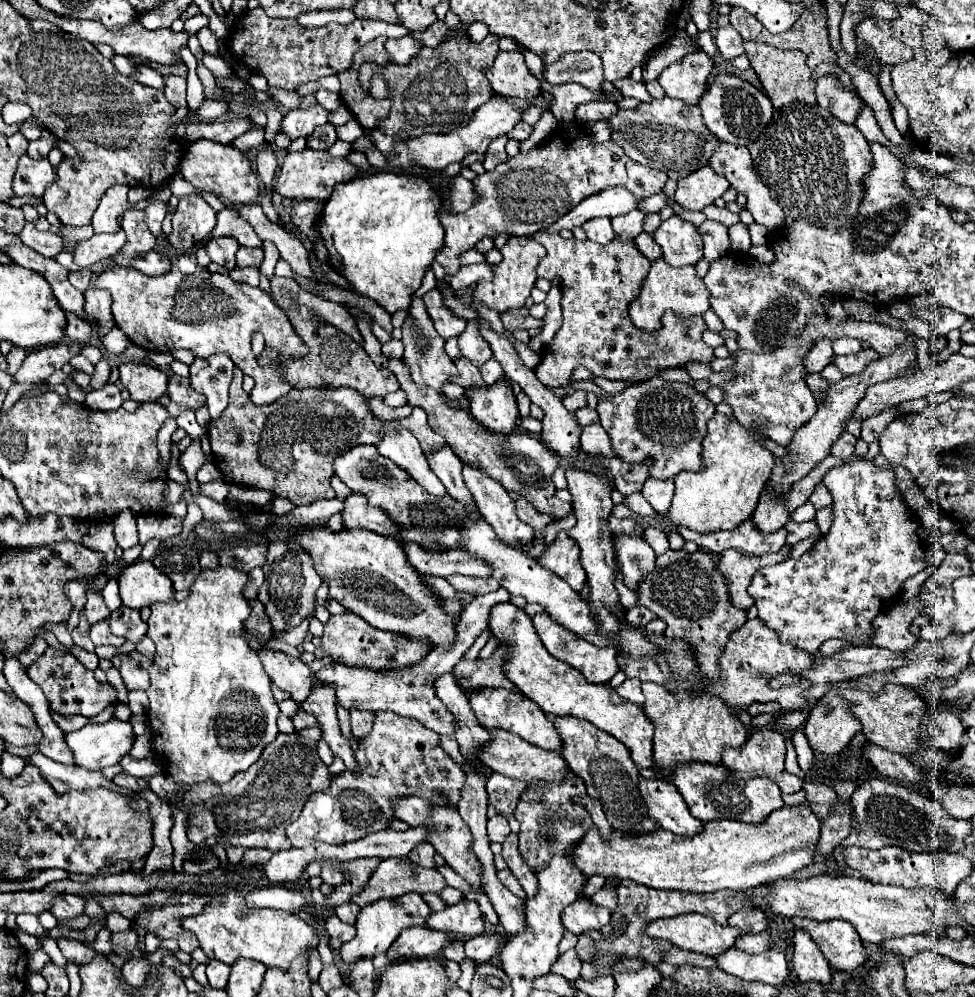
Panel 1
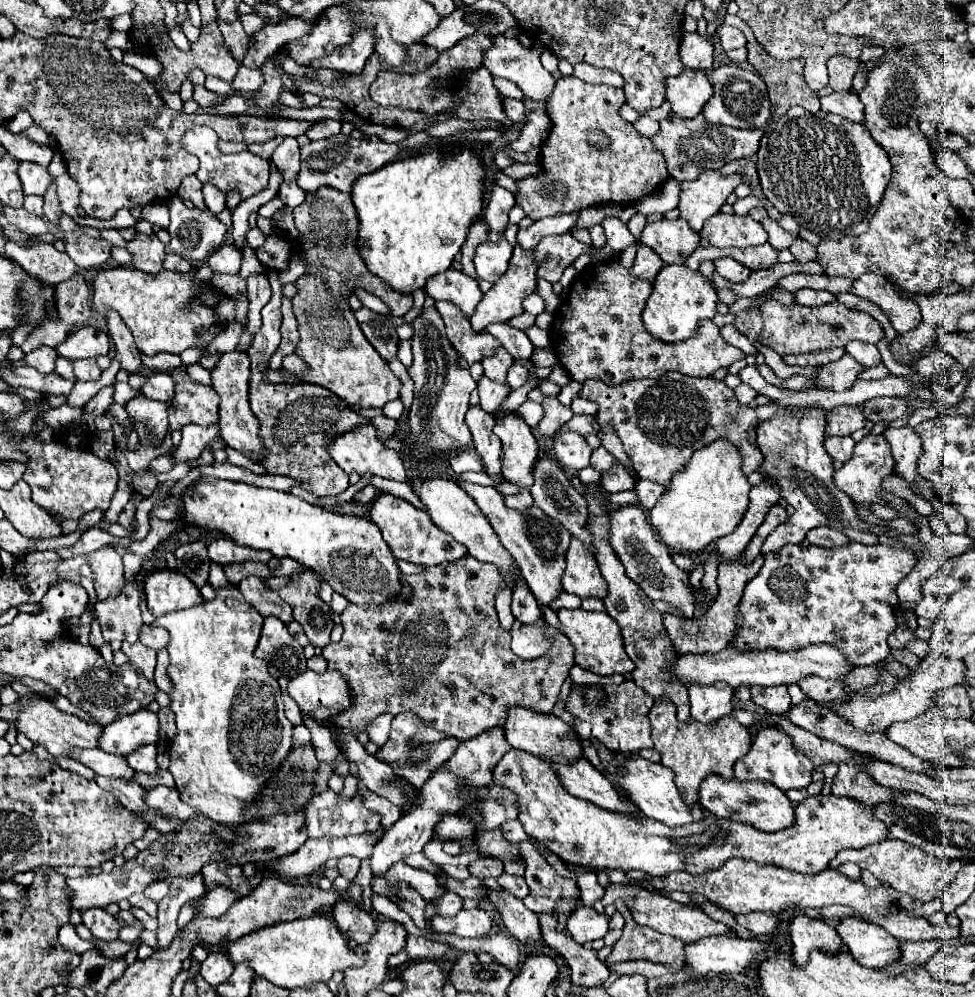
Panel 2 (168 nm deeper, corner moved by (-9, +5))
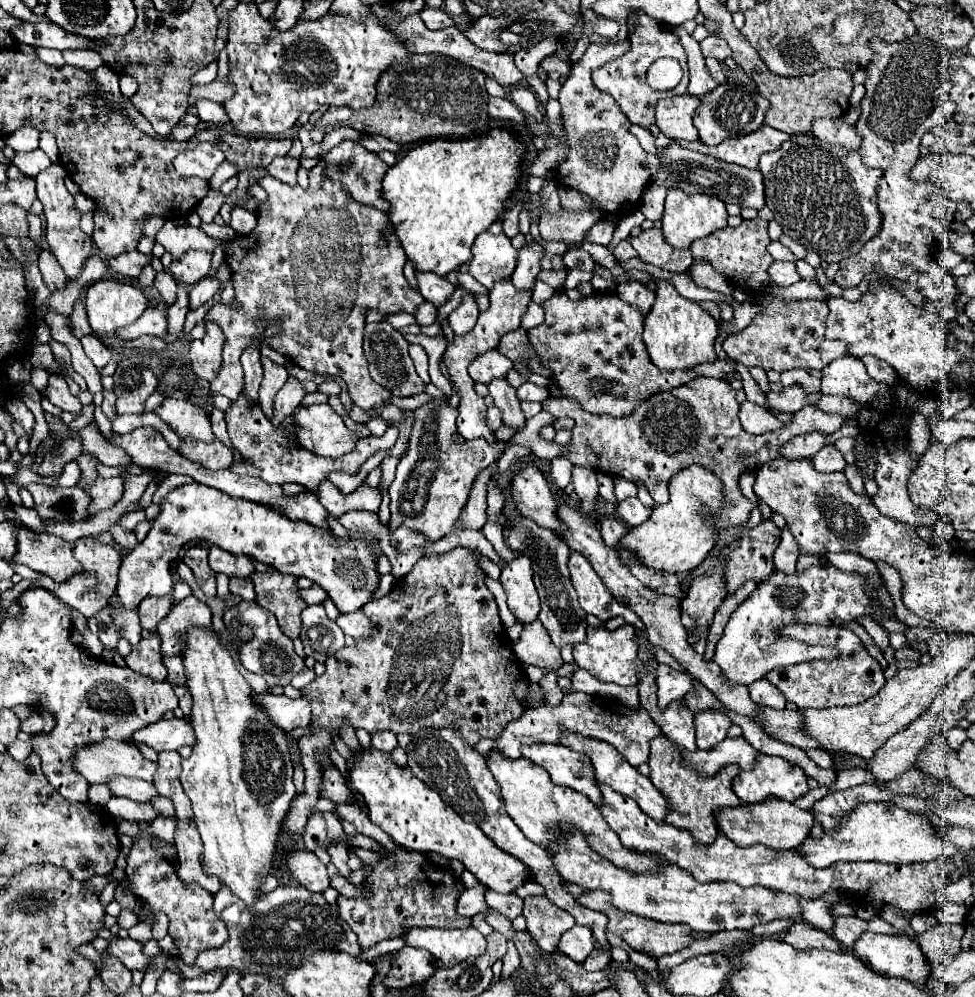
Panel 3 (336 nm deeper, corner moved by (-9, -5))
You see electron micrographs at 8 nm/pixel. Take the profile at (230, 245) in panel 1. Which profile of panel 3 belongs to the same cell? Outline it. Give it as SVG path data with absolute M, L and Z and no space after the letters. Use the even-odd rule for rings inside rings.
M209 275L209 277L205 277L203 281L199 281L197 285L193 285L193 287L189 289L189 311L197 309L197 307L201 307L205 301L209 301L209 299L215 295L217 287L219 287L219 281L217 281L215 275Z

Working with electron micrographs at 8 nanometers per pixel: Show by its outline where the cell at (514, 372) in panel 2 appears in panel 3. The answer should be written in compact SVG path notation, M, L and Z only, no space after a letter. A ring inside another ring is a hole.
M523 383L519 389L517 389L517 397L519 401L543 401L547 399L547 389L545 387L539 387L539 385L533 385L533 383Z

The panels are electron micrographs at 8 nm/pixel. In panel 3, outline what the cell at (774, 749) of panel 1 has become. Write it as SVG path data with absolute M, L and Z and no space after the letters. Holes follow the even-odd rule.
M761 755L757 759L755 769L751 771L741 771L737 779L733 781L733 791L743 803L763 803L765 799L783 799L783 801L795 801L803 797L809 787L807 787L807 775L801 767L781 759L781 757L771 757L771 755Z

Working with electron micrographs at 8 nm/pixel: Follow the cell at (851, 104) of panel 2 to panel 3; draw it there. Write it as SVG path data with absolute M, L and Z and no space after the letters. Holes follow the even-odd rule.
M817 119L813 121L809 135L849 151L857 151L861 145L861 135L855 131L855 127L849 127L845 119Z

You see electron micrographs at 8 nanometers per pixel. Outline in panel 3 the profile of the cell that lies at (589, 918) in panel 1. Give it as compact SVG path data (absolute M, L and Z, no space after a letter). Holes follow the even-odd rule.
M575 925L573 929L565 931L561 941L559 941L559 947L557 947L561 953L565 953L571 961L575 963L583 963L589 953L595 949L593 945L593 933L589 927L579 927Z

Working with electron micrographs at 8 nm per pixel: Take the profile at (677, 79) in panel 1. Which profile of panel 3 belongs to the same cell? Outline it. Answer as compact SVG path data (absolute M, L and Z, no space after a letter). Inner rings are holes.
M679 95L679 97L669 97L661 99L657 103L657 127L659 131L669 137L671 141L697 141L697 127L693 125L693 115L697 111L699 99L691 95Z

